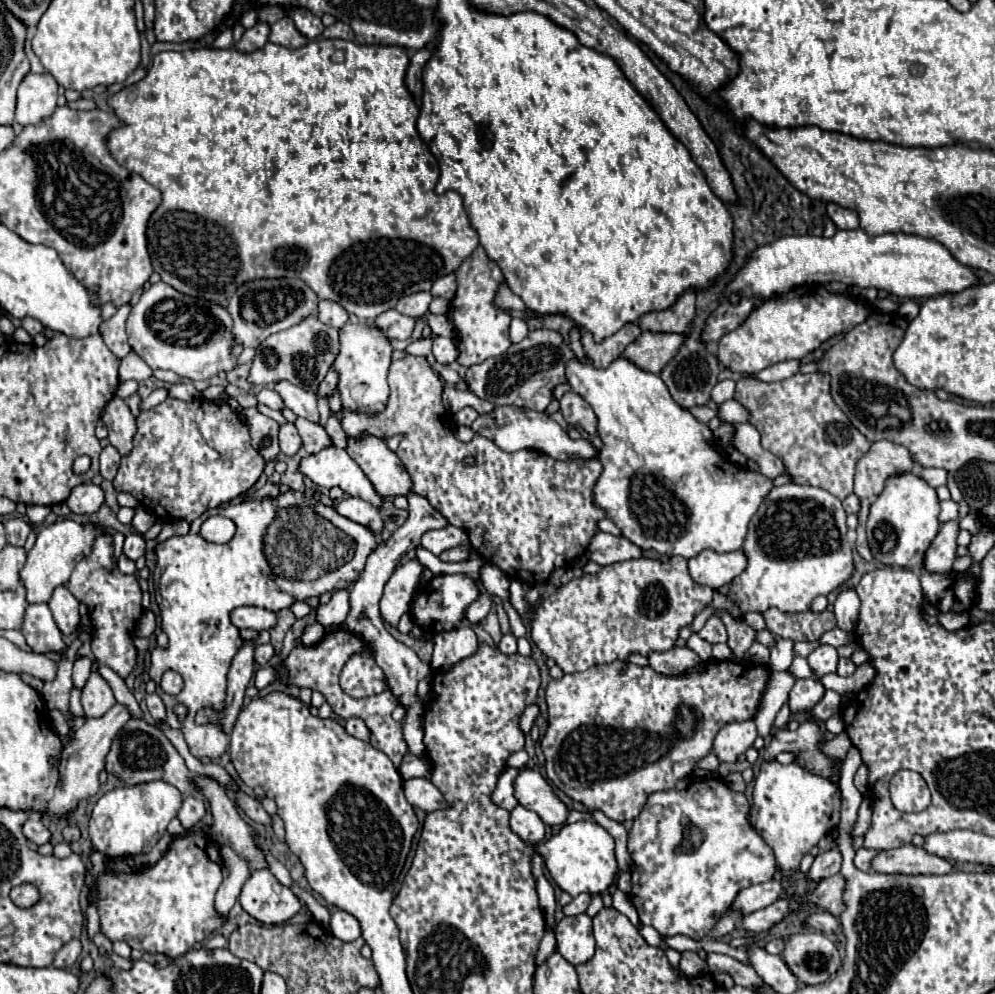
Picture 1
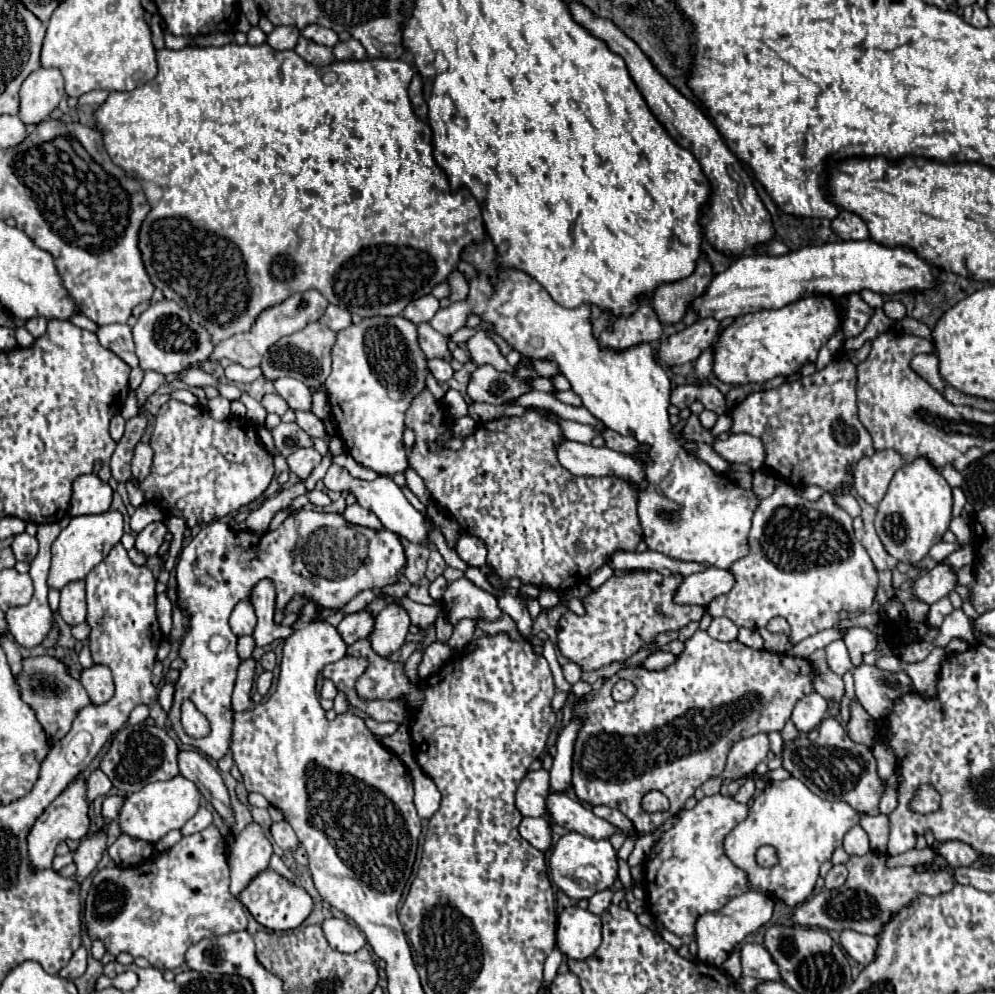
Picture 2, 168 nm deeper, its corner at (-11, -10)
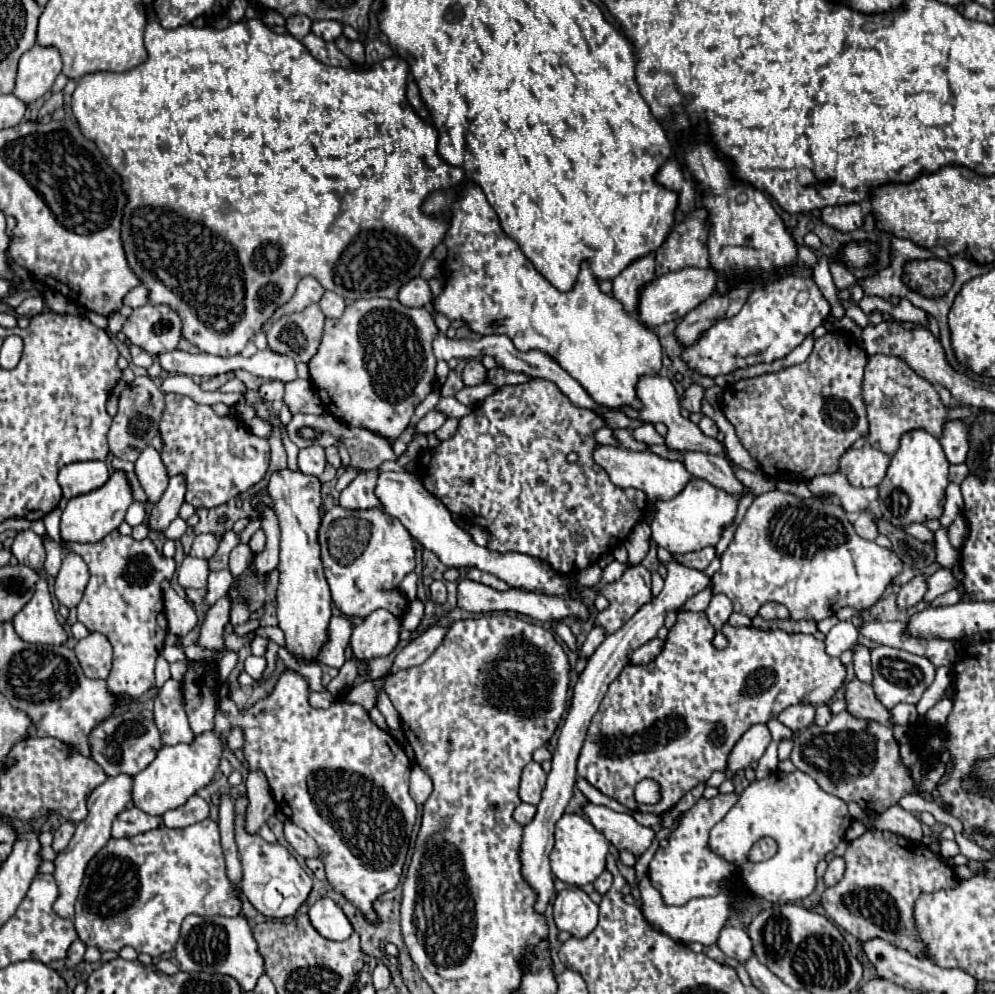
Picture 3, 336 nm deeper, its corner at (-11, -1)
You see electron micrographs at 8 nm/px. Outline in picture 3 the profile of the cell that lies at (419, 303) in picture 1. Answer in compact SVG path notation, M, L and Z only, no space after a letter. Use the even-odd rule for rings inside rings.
M414 277L414 281L408 281L398 291L398 301L406 307L424 307L432 301L432 293L428 283L422 277Z

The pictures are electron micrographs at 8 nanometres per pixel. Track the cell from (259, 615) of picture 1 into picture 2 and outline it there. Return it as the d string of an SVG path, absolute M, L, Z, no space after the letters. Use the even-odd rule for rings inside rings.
M240 602L232 616L230 616L230 628L236 636L250 636L254 632L254 626L256 626L256 614L254 614L254 608L250 606L250 602Z

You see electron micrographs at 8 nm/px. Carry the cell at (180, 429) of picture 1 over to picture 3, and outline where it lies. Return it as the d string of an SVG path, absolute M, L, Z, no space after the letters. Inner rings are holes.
M166 395L166 411L162 415L160 435L164 441L160 455L168 475L186 475L186 501L196 509L218 507L228 499L238 497L256 485L268 471L268 439L252 435L236 415L218 417L210 405L194 403L186 395Z

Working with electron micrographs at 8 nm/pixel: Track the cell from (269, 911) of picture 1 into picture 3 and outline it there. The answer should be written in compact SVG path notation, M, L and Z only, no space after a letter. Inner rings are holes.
M246 795L236 797L236 845L242 861L244 881L242 881L242 893L246 899L266 917L284 919L298 911L298 907L306 901L312 879L306 875L306 871L298 865L294 855L280 843L268 843L258 833L246 833L244 829L244 817L246 817Z

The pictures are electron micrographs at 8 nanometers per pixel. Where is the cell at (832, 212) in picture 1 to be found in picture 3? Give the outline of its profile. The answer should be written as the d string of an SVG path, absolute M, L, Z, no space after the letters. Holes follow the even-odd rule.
M836 205L836 207L824 207L822 209L822 221L838 231L856 231L862 227L864 213L860 205Z

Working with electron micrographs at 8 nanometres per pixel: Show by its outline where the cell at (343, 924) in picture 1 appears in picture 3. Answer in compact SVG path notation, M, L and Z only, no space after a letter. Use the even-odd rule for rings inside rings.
M328 897L318 899L308 909L308 917L310 917L310 923L314 925L314 929L330 941L344 941L352 935L350 921L342 913L342 909Z

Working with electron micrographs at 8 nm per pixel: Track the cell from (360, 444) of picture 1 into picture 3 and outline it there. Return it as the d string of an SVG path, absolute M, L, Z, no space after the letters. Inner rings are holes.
M356 299L346 307L342 317L326 319L318 353L308 361L310 381L324 409L352 427L366 427L382 437L398 439L410 425L414 409L434 389L434 333L438 333L438 327L434 325L434 317L424 307L410 309L398 299Z

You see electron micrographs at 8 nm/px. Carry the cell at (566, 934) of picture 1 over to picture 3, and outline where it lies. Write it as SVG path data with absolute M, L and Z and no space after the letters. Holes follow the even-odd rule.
M568 887L556 895L554 923L560 931L586 937L598 923L598 905L580 887Z

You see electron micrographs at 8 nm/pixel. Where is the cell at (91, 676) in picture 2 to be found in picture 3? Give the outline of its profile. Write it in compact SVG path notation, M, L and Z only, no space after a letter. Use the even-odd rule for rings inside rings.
M90 631L76 643L76 657L86 677L106 679L112 669L112 645L102 633Z

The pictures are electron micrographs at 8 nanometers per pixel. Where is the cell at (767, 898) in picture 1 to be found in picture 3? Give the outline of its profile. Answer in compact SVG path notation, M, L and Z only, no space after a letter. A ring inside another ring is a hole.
M644 877L640 881L640 899L642 899L642 915L644 921L654 929L660 931L668 937L672 937L678 943L702 943L702 945L712 945L716 943L724 923L728 921L728 917L734 915L732 909L732 893L730 891L722 891L714 897L698 897L698 899L690 899L686 905L666 905L662 901L662 895L658 893L658 889L652 887L650 879Z

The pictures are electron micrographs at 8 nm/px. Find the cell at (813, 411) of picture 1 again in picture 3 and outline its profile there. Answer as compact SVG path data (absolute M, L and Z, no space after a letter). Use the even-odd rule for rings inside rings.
M828 331L826 335L818 337L814 341L814 349L810 353L810 357L800 363L800 365L792 365L792 367L786 367L778 373L764 373L760 377L752 377L752 379L742 379L730 387L724 389L722 393L722 413L726 415L726 419L734 425L736 429L736 435L740 439L740 443L744 445L744 449L758 461L758 465L762 467L762 471L776 479L776 481L810 481L812 477L818 477L818 475L826 475L826 473L836 473L838 471L838 459L840 455L856 441L860 439L862 435L868 433L868 419L866 419L866 405L862 401L862 377L864 377L864 367L866 367L866 351L862 349L860 341L856 337L852 337L850 333L840 333L840 331Z

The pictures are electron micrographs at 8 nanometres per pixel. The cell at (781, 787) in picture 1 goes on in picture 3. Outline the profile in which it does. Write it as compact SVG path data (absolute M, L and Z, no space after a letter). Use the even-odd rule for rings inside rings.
M792 771L792 773L772 773L762 781L752 781L738 797L736 805L726 813L726 817L714 825L710 831L708 847L714 851L718 857L736 863L742 871L742 881L748 885L748 889L772 903L794 903L804 897L808 897L814 887L816 887L816 865L826 857L828 851L834 851L836 845L844 839L846 829L850 827L852 817L848 813L848 807L842 799L822 791L818 783L808 777L802 771ZM762 837L772 837L778 843L778 851L774 857L762 861L762 863L750 863L748 861L748 851L750 847L762 839Z

